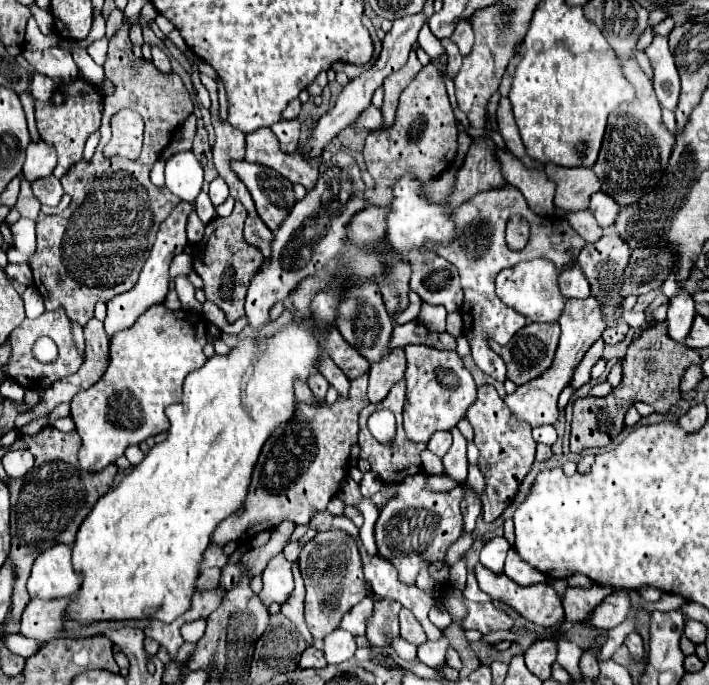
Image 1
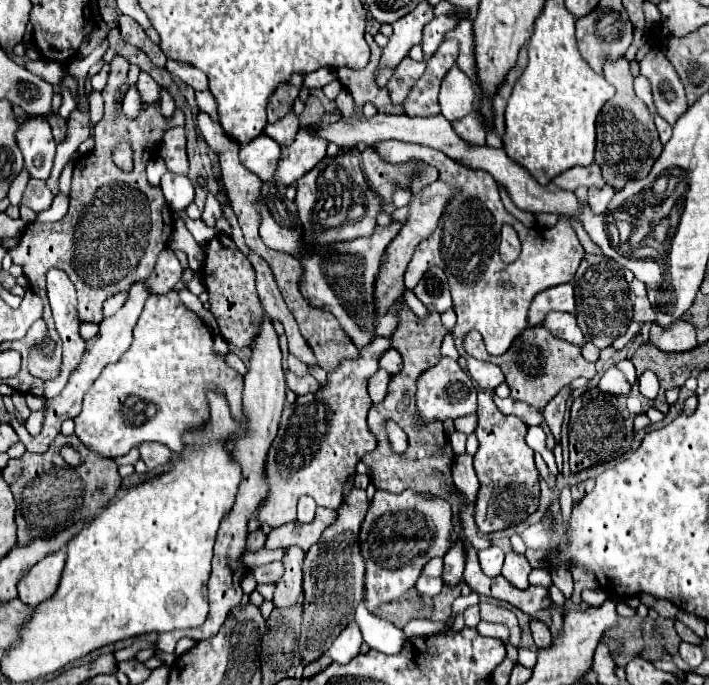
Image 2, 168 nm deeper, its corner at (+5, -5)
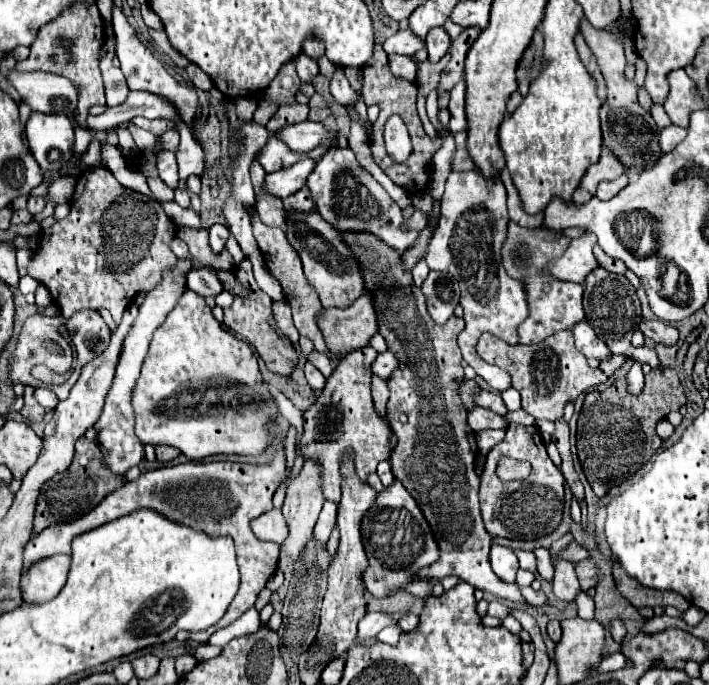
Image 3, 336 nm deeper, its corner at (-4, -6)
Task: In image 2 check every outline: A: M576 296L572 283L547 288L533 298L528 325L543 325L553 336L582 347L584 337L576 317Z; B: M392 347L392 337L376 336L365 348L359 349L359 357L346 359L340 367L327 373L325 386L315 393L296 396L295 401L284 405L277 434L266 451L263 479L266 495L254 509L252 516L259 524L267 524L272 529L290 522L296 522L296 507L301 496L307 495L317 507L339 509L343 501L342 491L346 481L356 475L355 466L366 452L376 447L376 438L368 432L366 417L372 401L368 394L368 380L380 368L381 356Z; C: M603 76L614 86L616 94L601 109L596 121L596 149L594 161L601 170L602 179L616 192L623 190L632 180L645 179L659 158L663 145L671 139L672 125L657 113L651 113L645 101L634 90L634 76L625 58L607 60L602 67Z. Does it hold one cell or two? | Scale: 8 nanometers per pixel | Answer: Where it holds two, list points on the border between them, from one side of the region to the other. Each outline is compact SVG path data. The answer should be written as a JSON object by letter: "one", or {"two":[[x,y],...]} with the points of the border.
{"A":{"two":[[574,313],[549,310],[544,315],[541,321],[542,324]]},"B":"one","C":{"two":[[654,113],[654,126],[663,144]]}}

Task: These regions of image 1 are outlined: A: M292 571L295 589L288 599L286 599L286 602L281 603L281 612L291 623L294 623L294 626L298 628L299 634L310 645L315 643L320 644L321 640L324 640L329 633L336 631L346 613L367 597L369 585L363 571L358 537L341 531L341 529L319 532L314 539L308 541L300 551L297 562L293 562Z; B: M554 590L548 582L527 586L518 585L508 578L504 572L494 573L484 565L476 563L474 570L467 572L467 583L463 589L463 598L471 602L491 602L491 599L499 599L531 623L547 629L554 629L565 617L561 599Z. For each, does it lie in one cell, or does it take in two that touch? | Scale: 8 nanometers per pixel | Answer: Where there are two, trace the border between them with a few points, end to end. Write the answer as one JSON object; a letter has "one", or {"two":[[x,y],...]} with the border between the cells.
{"A":{"two":[[297,561],[298,569],[304,581],[304,619],[309,633],[316,642]]},"B":{"two":[[473,570],[477,584],[491,598]]}}

